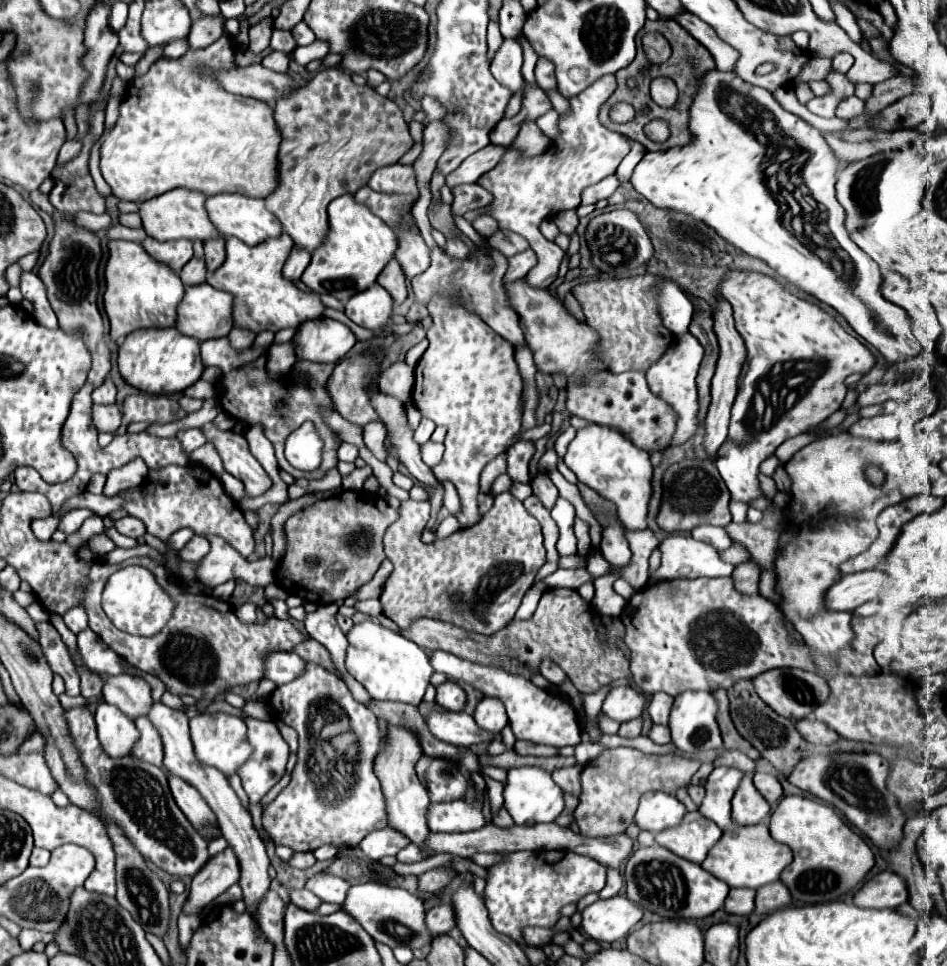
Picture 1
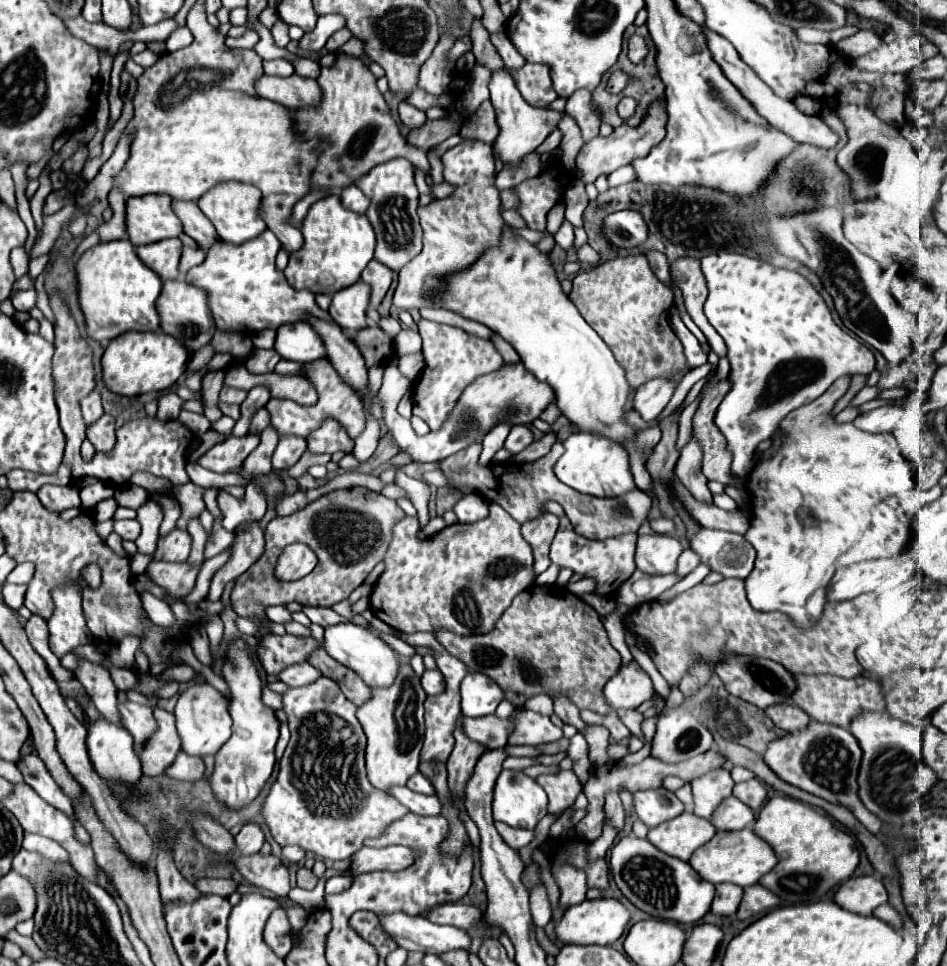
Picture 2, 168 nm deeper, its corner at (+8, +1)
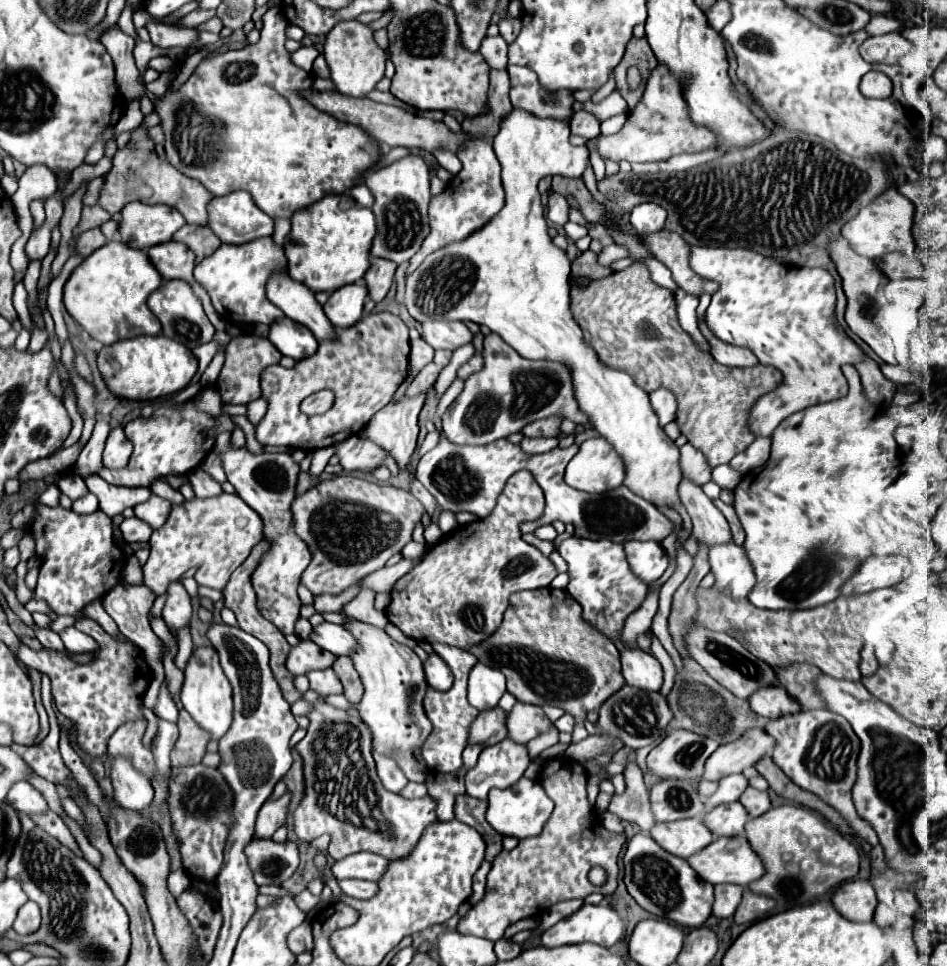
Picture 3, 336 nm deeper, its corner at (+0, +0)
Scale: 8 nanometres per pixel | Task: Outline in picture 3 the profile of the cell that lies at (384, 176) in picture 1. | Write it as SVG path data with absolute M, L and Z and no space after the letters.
M407 155L389 167L365 175L363 183L371 189L375 205L371 207L377 219L377 237L373 241L373 257L395 261L397 265L409 261L429 235L429 215L427 205L431 201L429 193L429 169L419 155Z

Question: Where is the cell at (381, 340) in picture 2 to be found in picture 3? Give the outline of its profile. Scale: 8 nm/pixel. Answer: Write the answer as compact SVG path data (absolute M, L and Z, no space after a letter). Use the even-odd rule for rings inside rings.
M371 313L365 315L357 325L349 329L341 329L341 345L325 345L319 343L319 351L313 357L297 361L293 369L285 369L281 365L269 365L261 373L261 391L269 403L267 415L255 427L255 437L261 445L283 445L303 451L315 451L321 447L331 447L337 441L343 441L351 435L357 435L369 419L385 407L393 393L407 377L407 355L409 355L409 329L407 325L391 313ZM319 389L331 389L335 393L333 407L323 415L303 415L299 411L299 403L305 395L311 395Z

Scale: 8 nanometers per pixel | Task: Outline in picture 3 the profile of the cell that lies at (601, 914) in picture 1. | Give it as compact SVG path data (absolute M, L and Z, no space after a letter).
M583 905L577 913L561 919L557 925L547 929L541 937L545 947L561 947L561 945L575 945L575 943L597 943L603 947L613 947L623 937L623 919L611 905Z

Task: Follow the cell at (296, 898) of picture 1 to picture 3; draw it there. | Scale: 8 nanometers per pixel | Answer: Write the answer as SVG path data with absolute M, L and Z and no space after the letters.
M253 839L247 843L245 847L245 855L249 861L249 869L253 871L253 879L257 885L283 885L289 877L293 877L293 873L299 867L299 851L295 843L275 843L271 839L263 841L263 839Z

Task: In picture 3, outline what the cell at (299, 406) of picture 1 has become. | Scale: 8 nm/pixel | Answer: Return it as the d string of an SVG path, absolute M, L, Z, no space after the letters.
M239 335L227 346L225 351L225 369L221 371L217 379L217 391L223 403L249 403L261 396L260 375L261 369L267 365L279 363L283 355L273 349L273 343L261 337L251 335Z

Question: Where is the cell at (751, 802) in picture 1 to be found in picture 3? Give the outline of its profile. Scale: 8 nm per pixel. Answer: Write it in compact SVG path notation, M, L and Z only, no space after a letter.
M735 801L729 805L719 805L717 809L711 809L705 815L705 825L715 833L713 837L733 837L733 835L743 835L745 833L745 823L749 821L747 809Z

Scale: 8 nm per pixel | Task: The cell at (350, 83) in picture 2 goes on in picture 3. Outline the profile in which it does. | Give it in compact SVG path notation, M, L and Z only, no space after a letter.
M341 21L337 23L325 41L325 59L331 69L331 81L335 83L335 89L349 97L367 97L377 83L385 77L385 61L387 55L383 49L377 47L373 39L373 31L367 25L361 25L357 21Z

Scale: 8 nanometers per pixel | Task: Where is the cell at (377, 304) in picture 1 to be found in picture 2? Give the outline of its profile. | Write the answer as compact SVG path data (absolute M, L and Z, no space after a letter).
M365 282L351 284L349 288L343 288L341 292L335 292L329 304L329 316L333 316L333 322L337 322L341 328L357 332L367 326L365 322L365 310L369 302L371 288Z

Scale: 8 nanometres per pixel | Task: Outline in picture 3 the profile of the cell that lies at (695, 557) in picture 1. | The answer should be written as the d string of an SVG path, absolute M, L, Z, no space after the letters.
M629 541L625 555L631 571L645 583L657 581L667 569L667 553L657 541Z

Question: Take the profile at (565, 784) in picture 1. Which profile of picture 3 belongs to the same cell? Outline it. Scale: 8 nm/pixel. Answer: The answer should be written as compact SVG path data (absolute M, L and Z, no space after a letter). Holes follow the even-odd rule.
M559 757L543 763L539 777L545 793L553 799L555 809L541 835L521 839L513 851L501 851L489 871L485 897L473 905L457 923L459 933L477 935L489 941L499 941L505 929L519 919L537 917L555 903L567 899L585 899L591 893L613 895L617 889L617 857L625 843L625 835L603 829L601 819L587 801L587 773L577 761ZM591 867L603 867L609 875L603 887L591 885L587 879Z

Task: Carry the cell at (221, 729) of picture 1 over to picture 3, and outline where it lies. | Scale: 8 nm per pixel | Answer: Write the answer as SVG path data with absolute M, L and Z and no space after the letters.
M211 647L197 649L185 667L185 681L181 687L181 701L185 711L193 717L193 721L211 735L213 741L219 741L233 723L233 695L231 695L231 683L227 681L217 651Z

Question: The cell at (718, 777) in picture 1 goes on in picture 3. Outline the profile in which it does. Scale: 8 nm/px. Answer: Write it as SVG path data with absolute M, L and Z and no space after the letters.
M741 773L723 777L719 781L717 791L711 797L705 799L705 809L711 811L713 807L717 807L721 803L733 803L733 801L737 801L745 789L747 789L747 779Z

